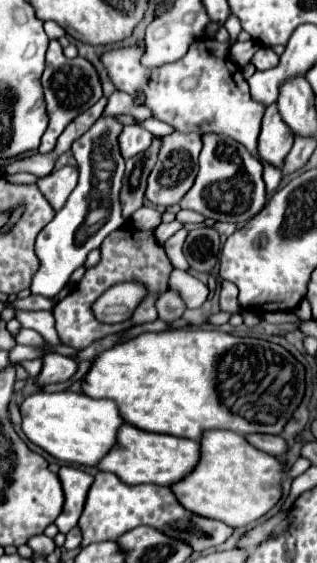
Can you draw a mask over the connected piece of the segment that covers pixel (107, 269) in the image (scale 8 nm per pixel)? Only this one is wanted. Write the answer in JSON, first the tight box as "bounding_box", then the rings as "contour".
{"bounding_box":[53,228,173,350],"contour":[[[119,228],[119,230],[115,230],[101,244],[101,262],[97,266],[89,268],[89,272],[85,272],[83,280],[69,292],[69,296],[63,298],[61,302],[57,302],[57,308],[53,308],[55,330],[59,334],[59,340],[65,346],[71,346],[75,350],[83,350],[91,342],[101,340],[101,338],[105,338],[109,334],[125,332],[125,330],[129,330],[133,326],[157,320],[157,310],[155,310],[155,302],[153,300],[143,300],[129,320],[125,320],[121,324],[109,324],[109,326],[95,320],[95,316],[91,312],[91,304],[97,300],[97,296],[105,288],[109,288],[109,286],[113,286],[117,282],[127,282],[127,280],[143,282],[155,292],[165,290],[171,270],[173,270],[173,264],[167,258],[165,248],[157,242],[153,230],[135,230],[135,228]]]}

